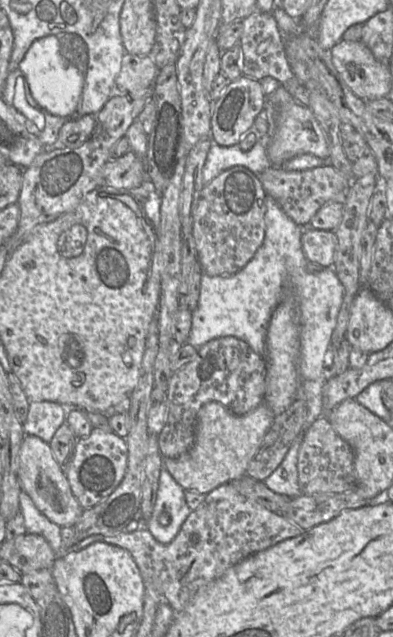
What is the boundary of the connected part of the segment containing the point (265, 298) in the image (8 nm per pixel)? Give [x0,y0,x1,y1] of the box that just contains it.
[186,198,345,498]

